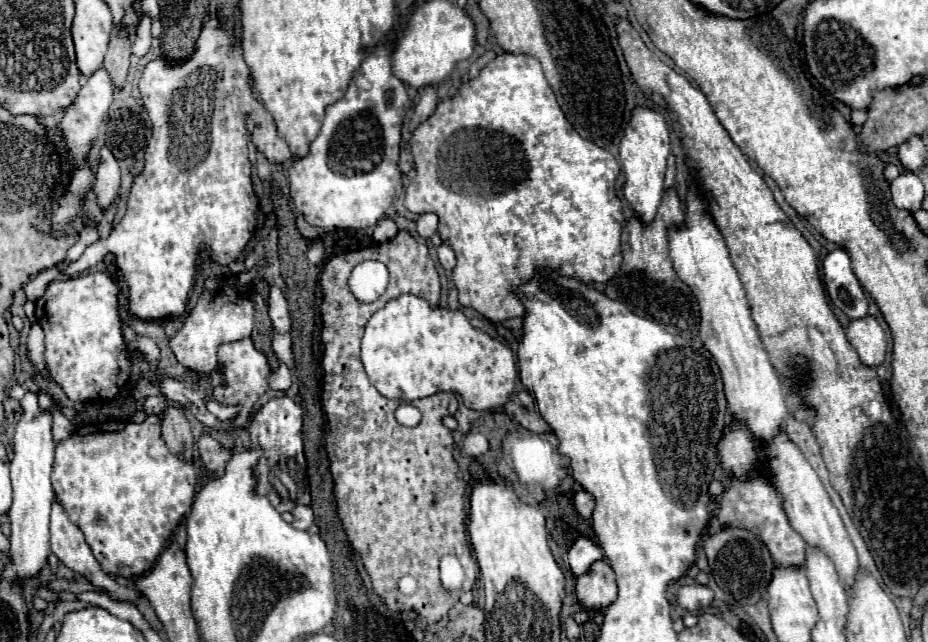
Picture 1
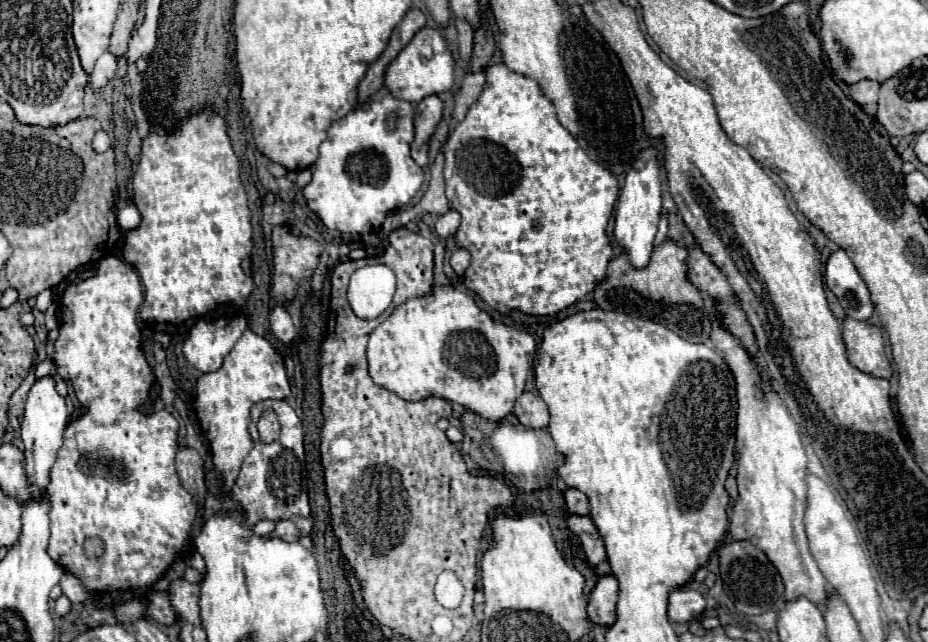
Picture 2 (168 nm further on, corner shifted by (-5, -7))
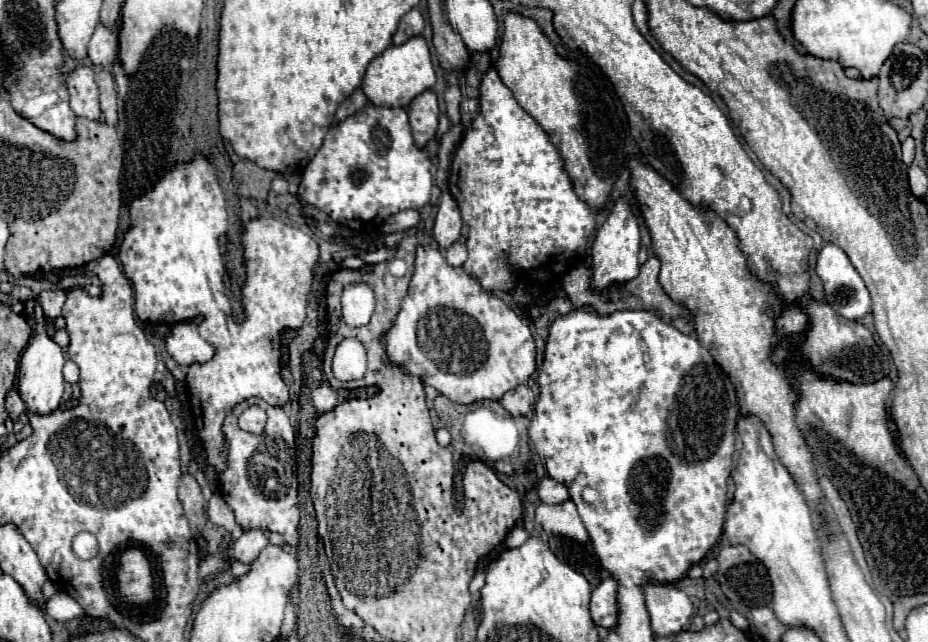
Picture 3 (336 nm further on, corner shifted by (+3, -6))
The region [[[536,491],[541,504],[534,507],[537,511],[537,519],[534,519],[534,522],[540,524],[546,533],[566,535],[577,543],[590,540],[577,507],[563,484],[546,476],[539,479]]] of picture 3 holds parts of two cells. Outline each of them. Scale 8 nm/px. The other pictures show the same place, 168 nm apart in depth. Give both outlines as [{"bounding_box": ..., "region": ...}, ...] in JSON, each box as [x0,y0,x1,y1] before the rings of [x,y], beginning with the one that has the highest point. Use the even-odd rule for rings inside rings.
[{"bounding_box":[536,476,570,504],"region":[[[548,476],[539,479],[536,491],[542,504],[561,504],[570,499],[567,488]]]},{"bounding_box":[534,499,590,543],"region":[[[571,499],[561,504],[541,503],[535,506],[534,510],[537,511],[537,519],[534,519],[534,522],[540,524],[549,535],[566,535],[577,543],[586,543],[590,540],[577,507]]]}]

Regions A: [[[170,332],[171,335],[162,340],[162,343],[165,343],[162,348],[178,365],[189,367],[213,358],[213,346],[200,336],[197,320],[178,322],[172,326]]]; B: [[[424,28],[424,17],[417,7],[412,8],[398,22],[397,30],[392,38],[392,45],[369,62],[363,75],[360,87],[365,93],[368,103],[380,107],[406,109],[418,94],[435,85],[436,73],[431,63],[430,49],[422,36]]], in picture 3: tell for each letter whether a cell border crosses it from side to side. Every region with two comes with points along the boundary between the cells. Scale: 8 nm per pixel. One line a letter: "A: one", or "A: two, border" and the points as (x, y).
A: one
B: two, border (421, 36), (415, 35), (402, 43), (392, 45)

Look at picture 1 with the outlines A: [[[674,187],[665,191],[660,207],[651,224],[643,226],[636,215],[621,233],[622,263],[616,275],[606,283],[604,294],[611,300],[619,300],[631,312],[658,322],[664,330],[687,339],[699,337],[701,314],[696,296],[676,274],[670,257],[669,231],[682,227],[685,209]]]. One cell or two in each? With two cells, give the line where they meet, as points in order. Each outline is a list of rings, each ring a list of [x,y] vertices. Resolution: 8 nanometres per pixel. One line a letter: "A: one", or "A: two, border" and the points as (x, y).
A: one

